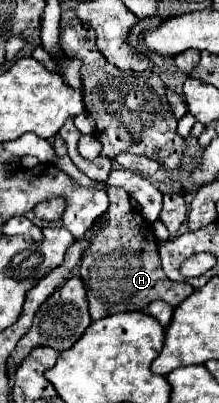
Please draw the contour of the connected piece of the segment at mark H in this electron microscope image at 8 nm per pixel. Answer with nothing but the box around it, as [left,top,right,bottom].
[80,185,194,321]

